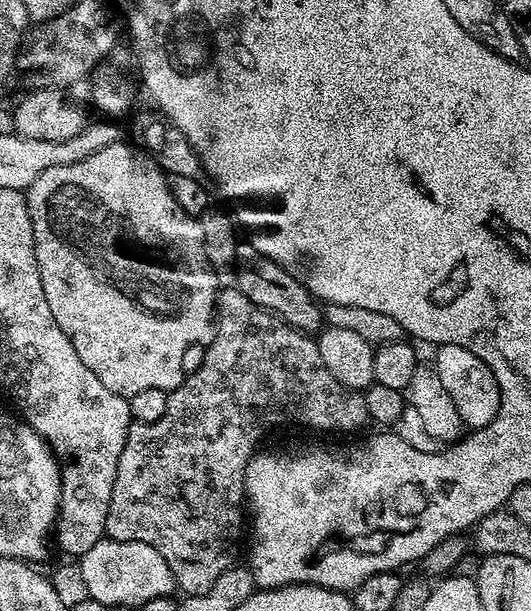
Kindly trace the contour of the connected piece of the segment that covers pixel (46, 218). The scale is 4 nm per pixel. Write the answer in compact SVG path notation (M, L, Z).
M117 141L106 145L106 149L98 149L94 153L90 153L90 157L82 157L82 161L74 161L72 165L54 165L54 169L46 169L46 173L38 173L36 180L26 188L26 198L28 200L28 208L30 209L30 221L34 225L34 245L36 246L36 256L38 257L38 273L42 277L42 293L46 293L46 305L50 305L50 313L54 313L54 321L58 321L58 329L62 329L62 333L66 333L66 337L70 337L70 345L74 345L74 353L78 353L78 357L82 357L82 362L86 365L86 369L90 369L90 373L94 373L94 377L98 377L98 381L102 381L102 385L106 385L106 389L110 389L110 393L118 393L125 397L134 393L142 393L145 389L162 389L170 393L175 387L182 385L186 374L184 354L195 343L207 345L216 336L216 297L218 294L216 282L218 282L218 276L216 270L210 265L210 261L206 257L206 245L202 241L202 225L199 218L186 213L186 209L182 209L182 205L178 205L178 201L174 201L174 193L170 193L168 176L152 160L152 156L131 142Z

